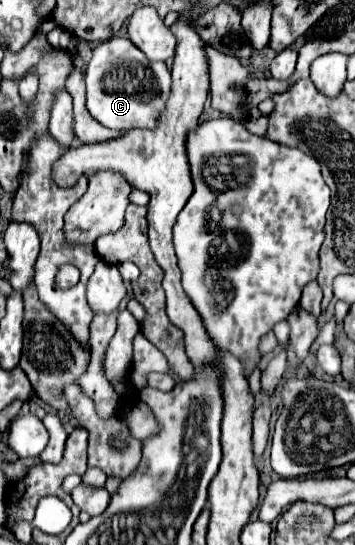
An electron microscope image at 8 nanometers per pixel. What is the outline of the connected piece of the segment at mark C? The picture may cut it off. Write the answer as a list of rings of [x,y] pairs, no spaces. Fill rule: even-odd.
[[[113,36],[93,48],[87,74],[87,110],[107,128],[155,128],[171,90],[171,72],[165,62],[151,62],[129,40]]]

